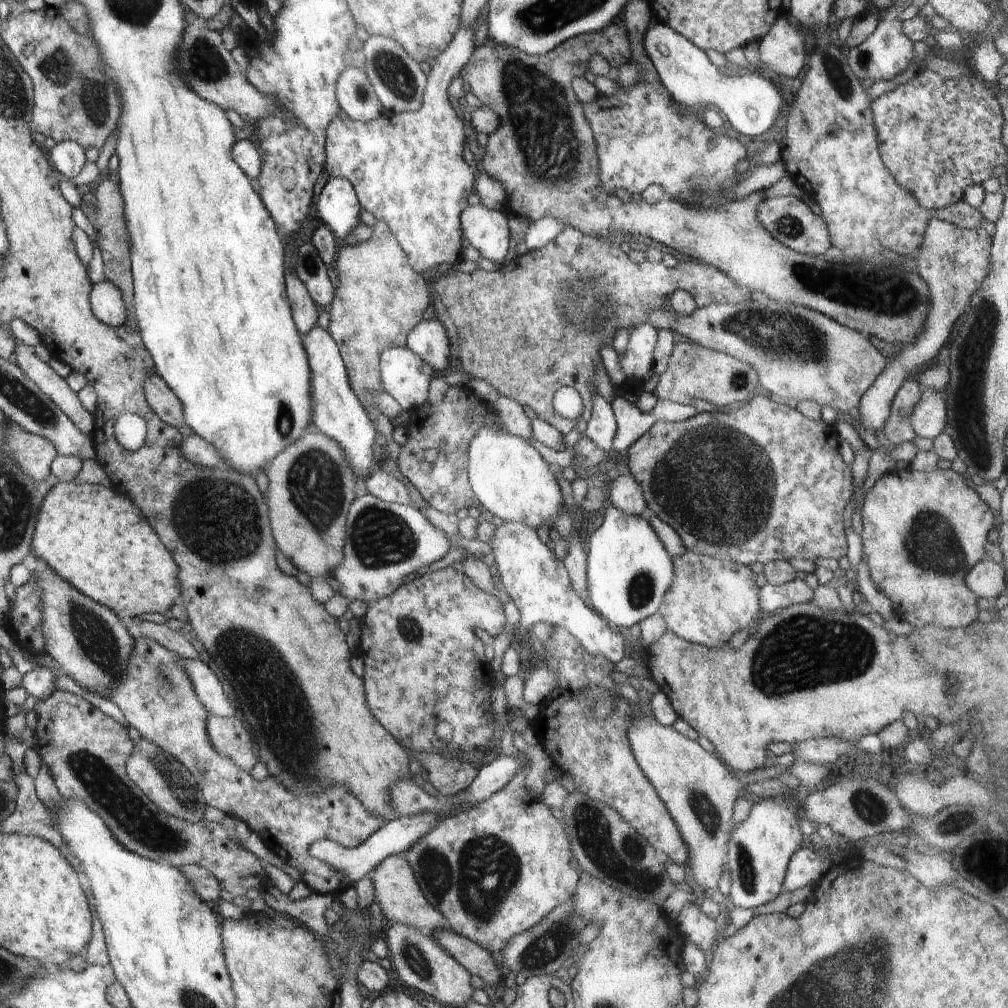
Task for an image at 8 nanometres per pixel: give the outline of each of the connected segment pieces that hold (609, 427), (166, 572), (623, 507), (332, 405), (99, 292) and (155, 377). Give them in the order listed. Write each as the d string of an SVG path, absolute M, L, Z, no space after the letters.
M596 394L594 404L592 404L592 416L586 424L585 436L592 440L600 450L611 452L616 428L617 424L611 404L601 395Z
M57 481L46 492L40 506L30 552L76 590L83 592L84 596L100 600L100 604L108 606L125 622L150 612L169 615L170 609L179 603L178 566L140 509L128 496L118 493L113 487Z
M628 473L620 475L611 484L610 504L616 506L624 514L636 514L641 516L645 513L644 494L642 486Z
M319 324L312 326L310 332L303 337L303 345L312 370L312 399L315 400L315 408L312 408L312 429L320 430L328 438L336 440L338 446L344 450L352 472L364 479L376 467L376 448L380 433L352 390L338 345L328 331Z
M108 281L95 284L91 292L91 303L92 312L102 324L118 328L127 322L127 304L124 304L123 293L115 284Z
M150 372L147 380L144 380L144 388L148 404L166 424L177 429L184 425L184 406L160 375Z

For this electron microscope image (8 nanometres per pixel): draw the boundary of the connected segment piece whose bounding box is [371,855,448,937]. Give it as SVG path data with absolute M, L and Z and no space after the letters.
M405 855L387 856L374 868L371 879L372 884L374 884L376 902L378 902L384 918L386 918L387 924L406 924L406 926L415 928L427 937L432 936L440 928L448 928L444 914L438 912L438 908L434 908L420 890Z

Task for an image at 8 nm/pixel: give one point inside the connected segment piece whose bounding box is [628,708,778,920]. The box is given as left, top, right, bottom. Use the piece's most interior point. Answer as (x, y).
(700, 793)

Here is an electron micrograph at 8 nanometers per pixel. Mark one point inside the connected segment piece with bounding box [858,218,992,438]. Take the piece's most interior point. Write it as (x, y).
(953, 261)

